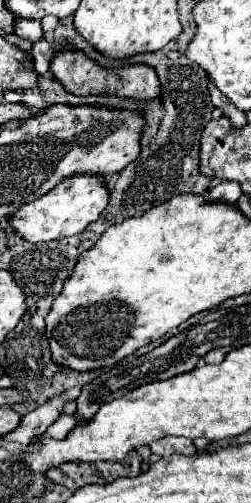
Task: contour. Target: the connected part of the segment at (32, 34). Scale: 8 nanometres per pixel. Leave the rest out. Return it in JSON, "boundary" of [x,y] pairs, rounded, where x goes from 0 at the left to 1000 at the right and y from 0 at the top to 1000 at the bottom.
{"boundary":[[[72,38],[64,42],[64,70],[80,70],[88,78],[112,78],[120,85],[167,82],[175,66],[167,66],[167,50],[159,42],[120,42],[120,38]]]}

